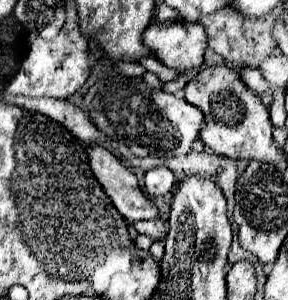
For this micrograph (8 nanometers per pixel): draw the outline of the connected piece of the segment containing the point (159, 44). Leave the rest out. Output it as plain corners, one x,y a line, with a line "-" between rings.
153,22
145,30
145,44
167,68
179,72
201,68
207,50
205,28
197,22

